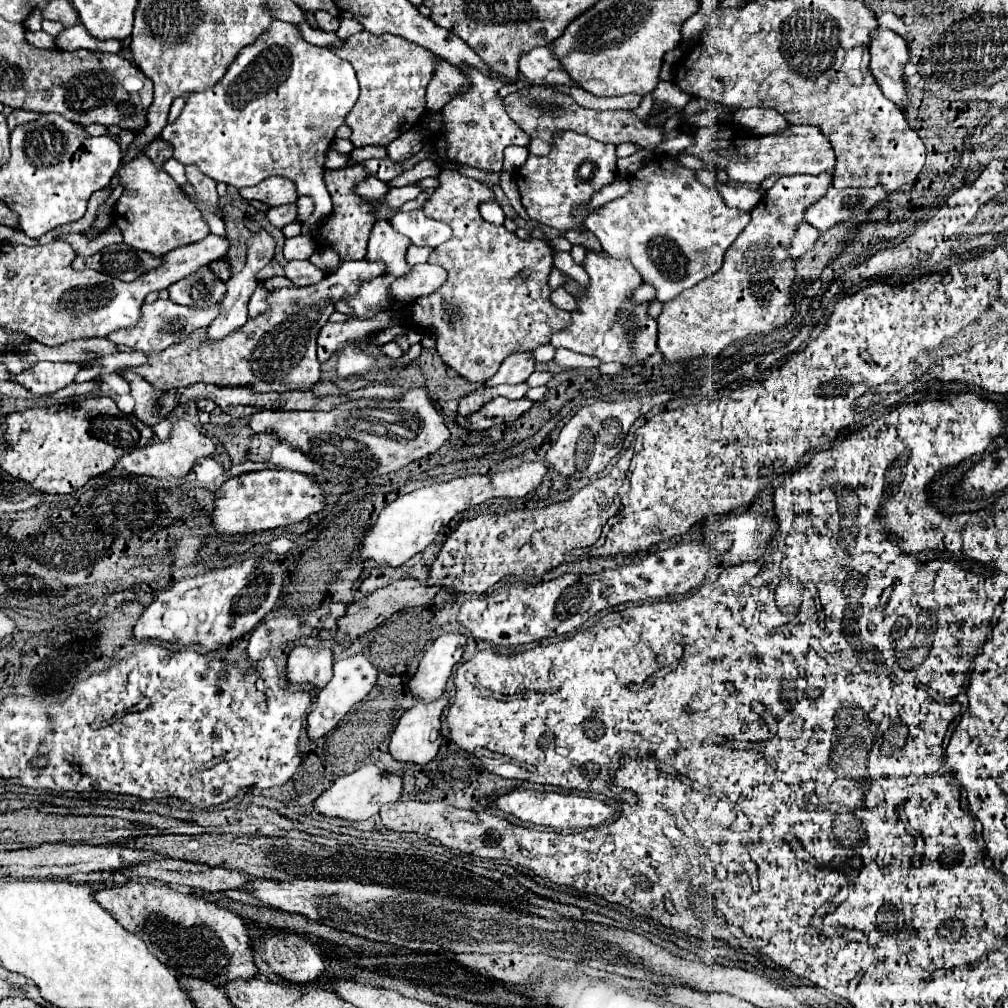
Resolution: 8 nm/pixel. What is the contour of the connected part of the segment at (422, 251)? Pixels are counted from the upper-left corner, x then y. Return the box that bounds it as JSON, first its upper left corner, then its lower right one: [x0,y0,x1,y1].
[406,245,432,267]

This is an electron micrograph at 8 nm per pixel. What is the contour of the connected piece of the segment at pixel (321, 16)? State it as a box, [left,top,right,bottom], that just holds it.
[314,11,340,31]

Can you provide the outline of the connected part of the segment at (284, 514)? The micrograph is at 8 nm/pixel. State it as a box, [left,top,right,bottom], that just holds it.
[210,469,324,535]

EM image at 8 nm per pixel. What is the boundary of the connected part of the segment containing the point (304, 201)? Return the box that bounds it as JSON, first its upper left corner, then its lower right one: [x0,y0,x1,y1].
[296,197,314,223]

